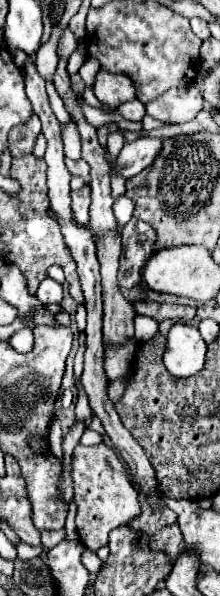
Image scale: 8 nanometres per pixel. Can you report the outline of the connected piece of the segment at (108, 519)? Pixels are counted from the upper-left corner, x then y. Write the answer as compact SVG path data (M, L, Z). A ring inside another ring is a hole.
M106 444L76 446L76 450L72 452L72 482L74 482L74 498L78 504L76 516L78 538L92 552L108 544L108 534L114 528L128 526L142 512L140 496L132 486L132 482L128 480L122 460L118 458L116 450L108 448Z

